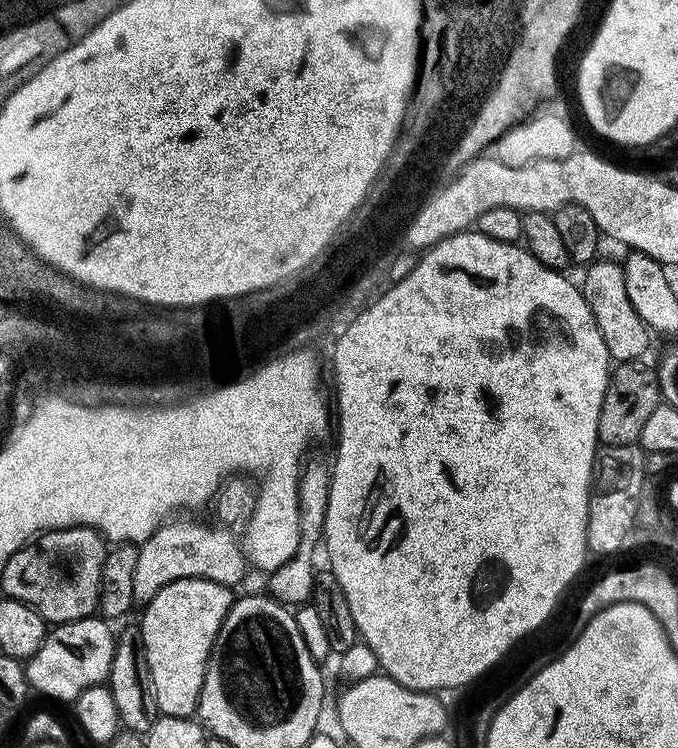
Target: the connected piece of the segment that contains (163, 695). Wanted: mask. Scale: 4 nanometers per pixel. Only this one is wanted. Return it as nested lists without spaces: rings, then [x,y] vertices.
[[[195,576],[162,586],[151,602],[143,605],[144,617],[138,621],[138,627],[160,716],[192,718],[197,715],[208,660],[216,639],[220,637],[222,622],[232,608],[232,592],[229,585]]]

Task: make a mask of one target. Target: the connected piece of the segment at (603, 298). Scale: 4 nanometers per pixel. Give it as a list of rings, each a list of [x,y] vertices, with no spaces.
[[[597,258],[587,265],[583,272],[582,291],[586,298],[586,306],[590,306],[590,314],[594,314],[594,322],[598,322],[598,330],[602,330],[602,342],[606,342],[609,357],[616,362],[647,357],[650,329],[638,316],[629,295],[626,294],[623,263],[615,264],[612,260]]]

